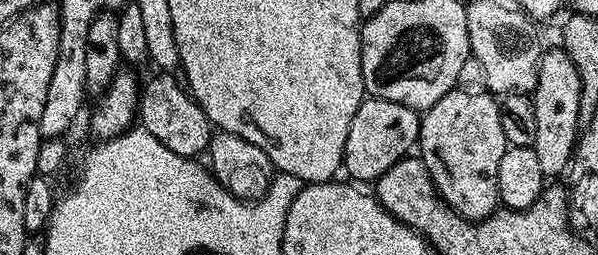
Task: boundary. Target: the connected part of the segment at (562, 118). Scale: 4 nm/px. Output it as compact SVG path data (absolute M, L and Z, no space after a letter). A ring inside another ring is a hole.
M556 46L542 51L537 85L533 87L531 99L535 106L535 142L533 149L539 154L539 166L543 166L546 178L557 178L557 175L568 169L573 158L573 150L577 147L579 133L576 128L579 111L581 84L580 74L575 68L565 49Z

